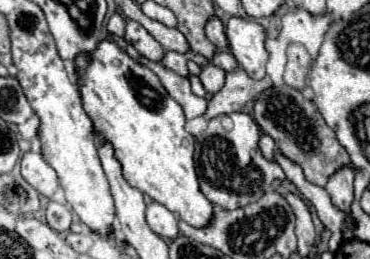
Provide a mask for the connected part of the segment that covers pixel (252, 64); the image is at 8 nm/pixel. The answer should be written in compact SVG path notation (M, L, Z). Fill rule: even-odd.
M231 17L225 25L225 35L231 47L233 57L241 65L241 69L251 79L265 77L267 49L265 49L265 31L255 21L245 21L239 17Z

